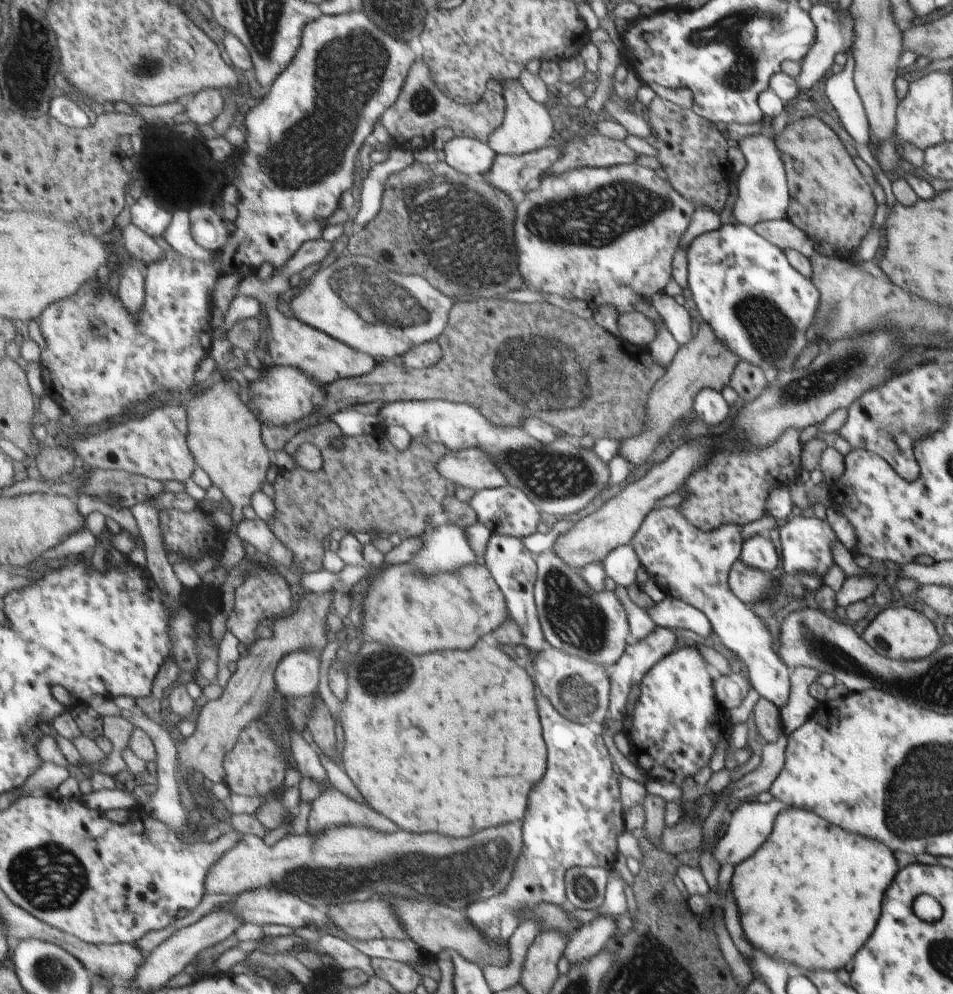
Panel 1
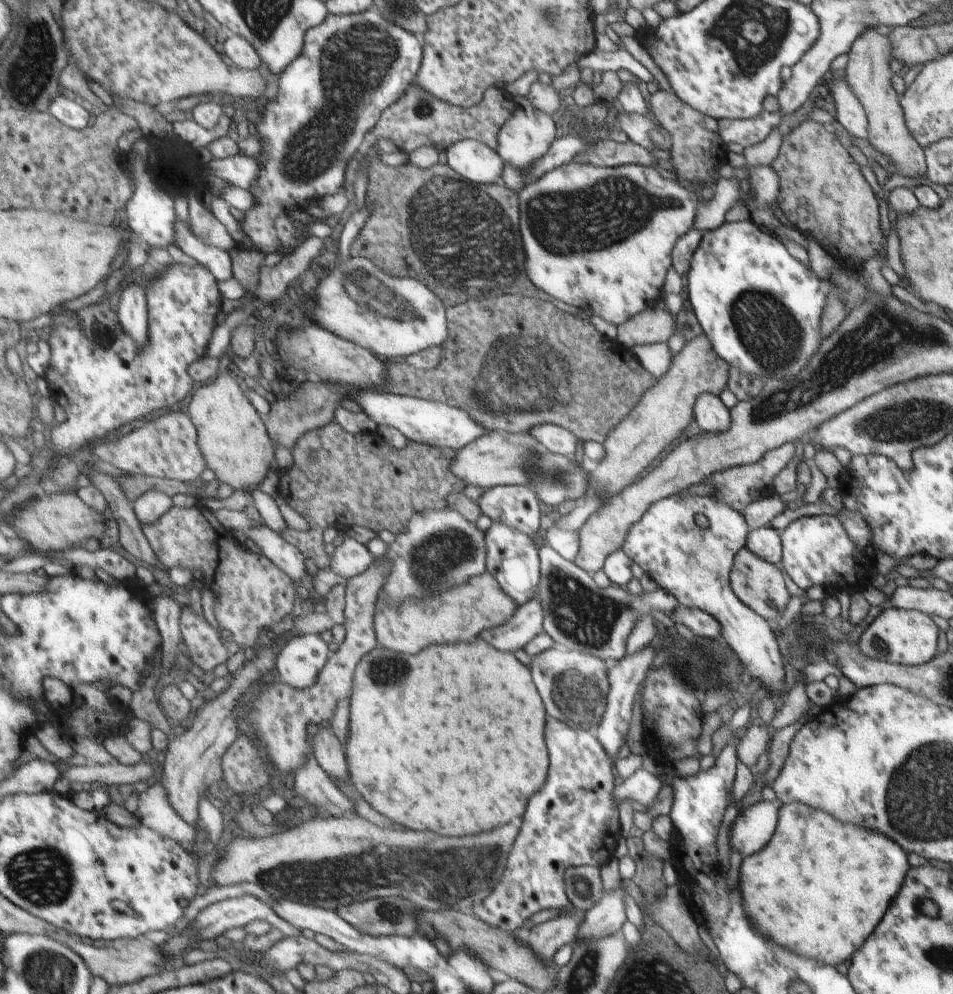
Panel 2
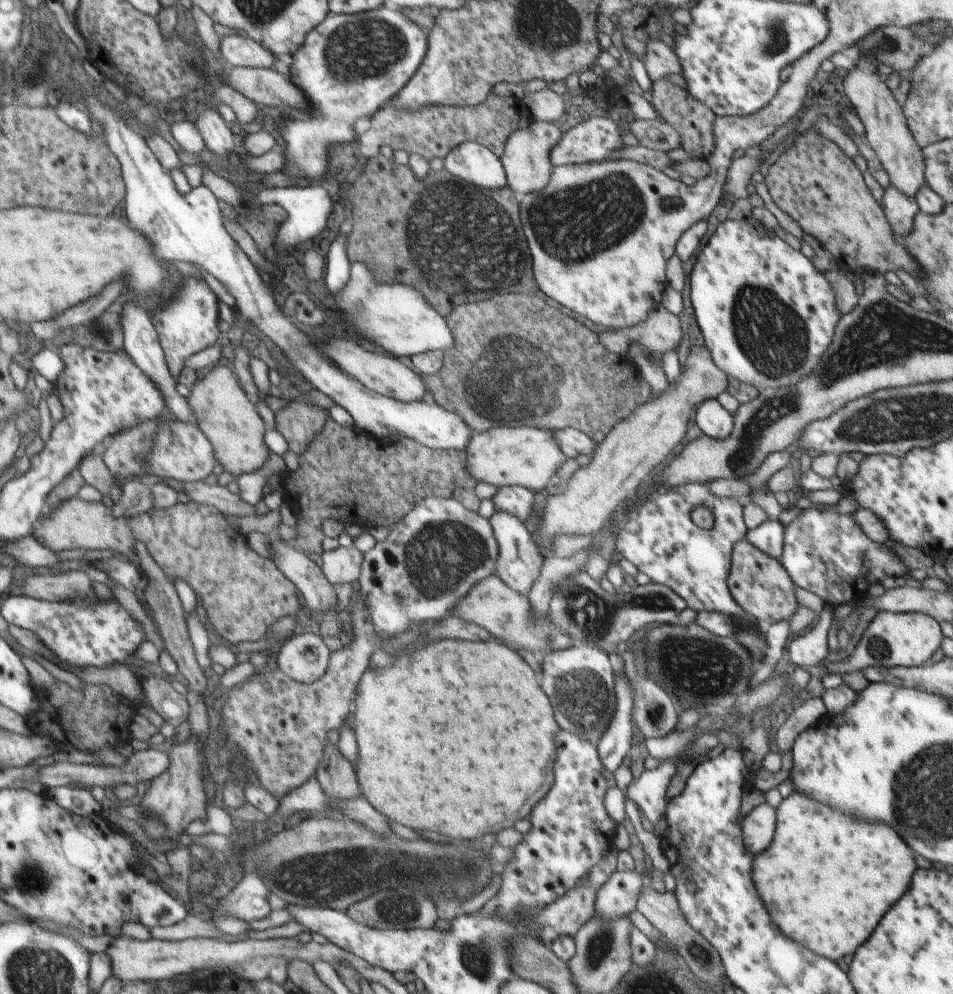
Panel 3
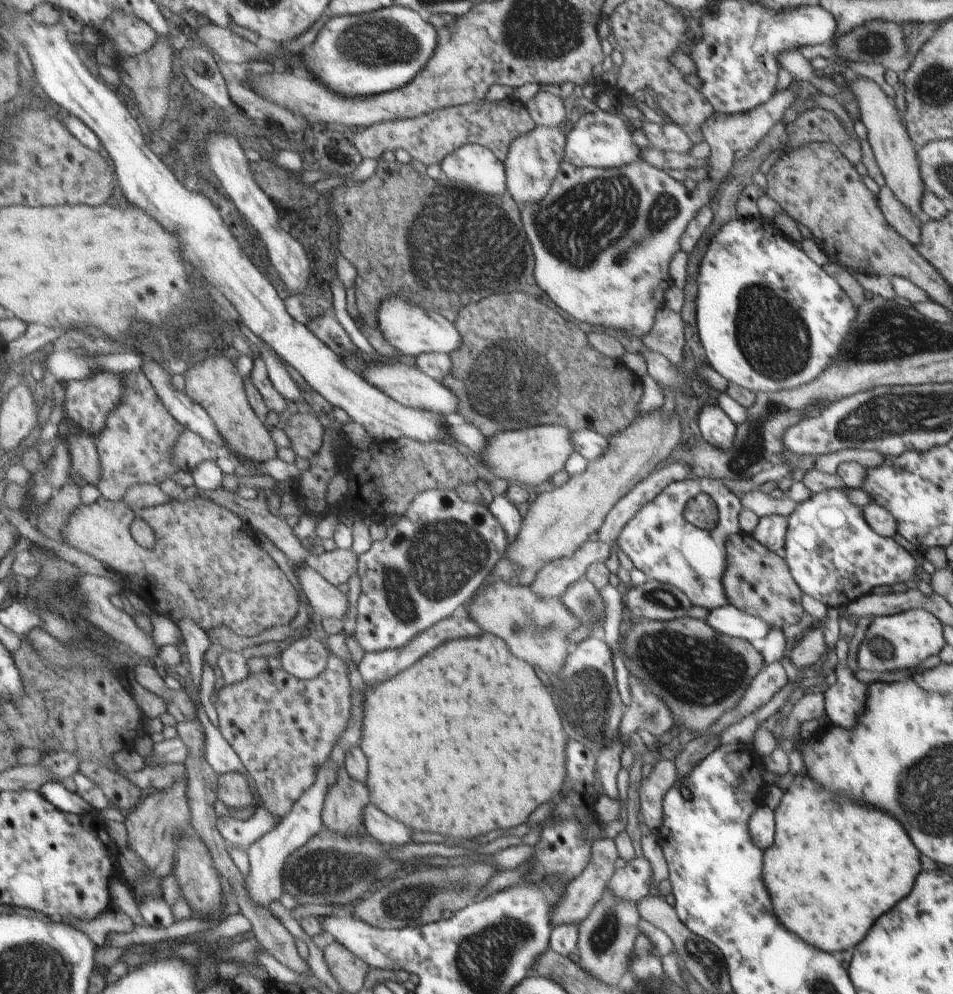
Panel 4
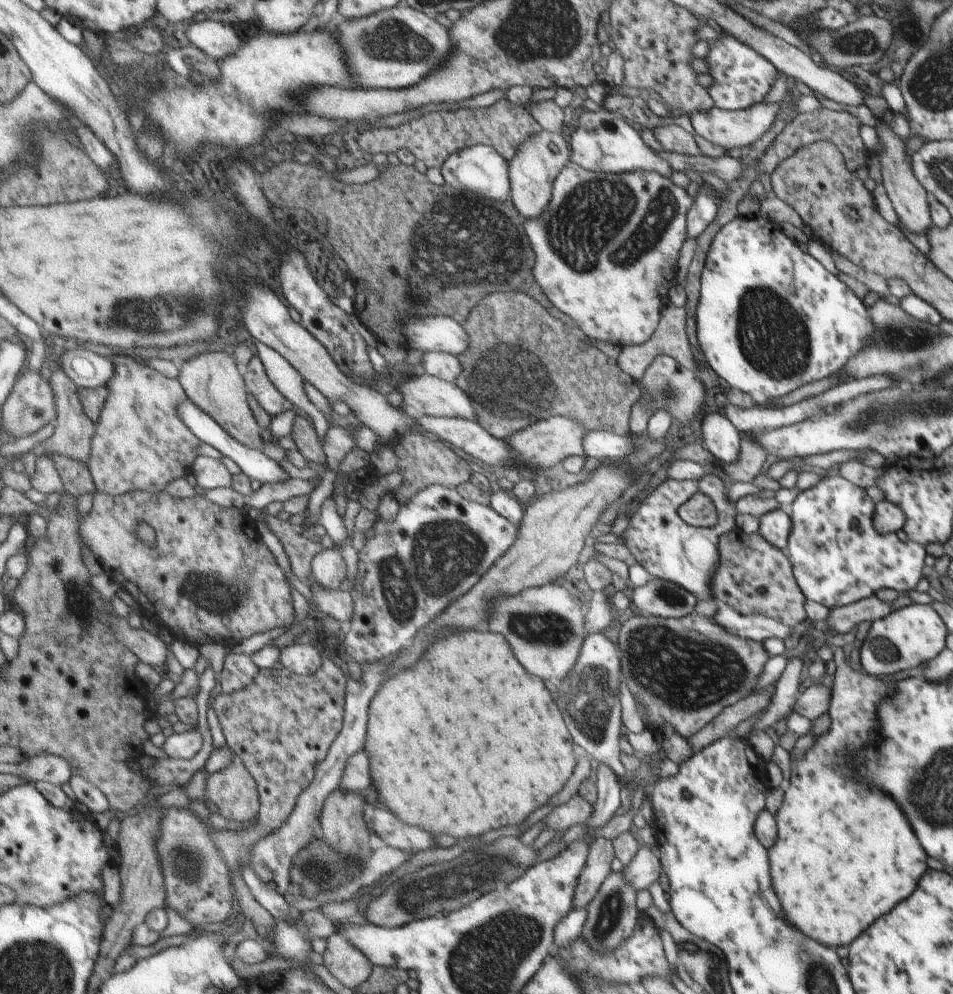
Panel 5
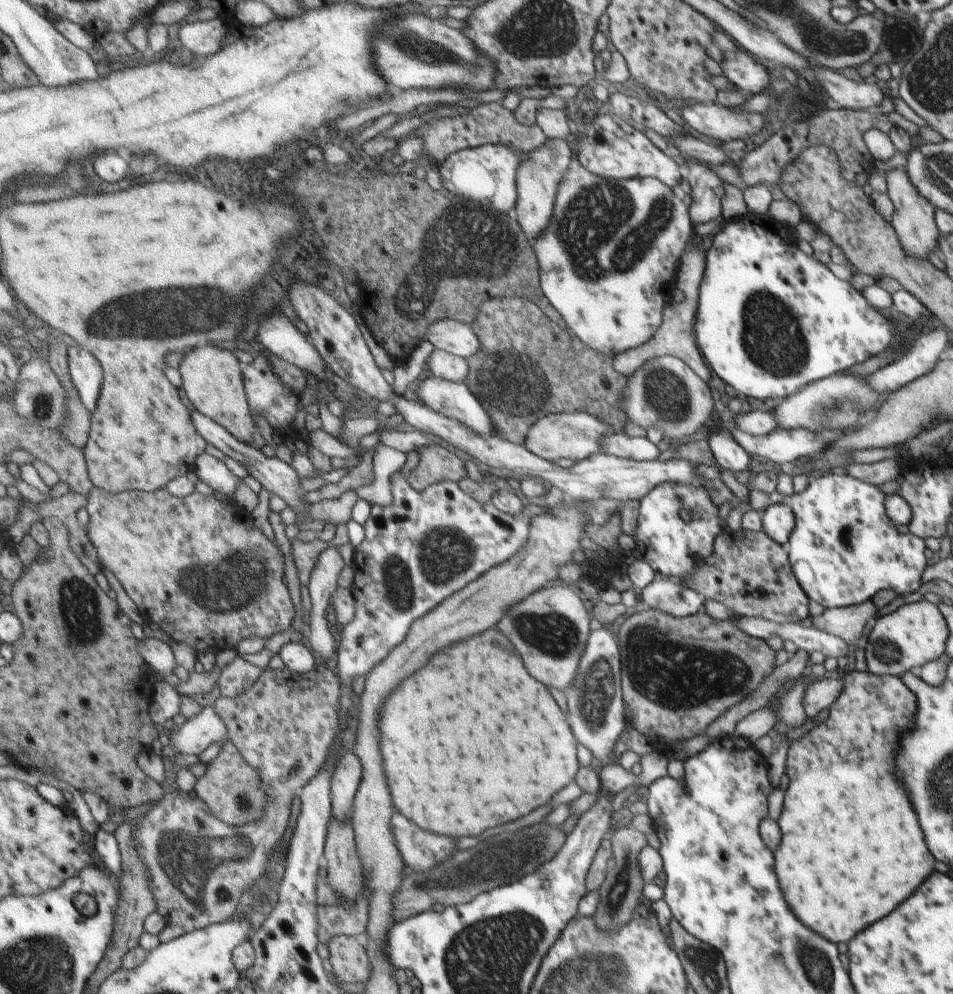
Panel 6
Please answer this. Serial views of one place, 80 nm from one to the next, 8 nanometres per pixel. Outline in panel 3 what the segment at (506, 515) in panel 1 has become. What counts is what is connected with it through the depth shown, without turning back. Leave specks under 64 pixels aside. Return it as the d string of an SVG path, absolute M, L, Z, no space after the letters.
M508 485L498 488L498 492L492 496L494 512L504 510L508 514L516 514L518 520L525 523L532 510L534 510L534 493L519 485Z

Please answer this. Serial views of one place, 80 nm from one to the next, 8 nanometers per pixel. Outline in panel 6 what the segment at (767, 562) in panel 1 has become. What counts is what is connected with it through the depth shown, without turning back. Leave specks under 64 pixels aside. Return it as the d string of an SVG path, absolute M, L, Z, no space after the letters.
M771 503L762 511L763 530L771 539L786 545L795 525L795 516L788 503Z

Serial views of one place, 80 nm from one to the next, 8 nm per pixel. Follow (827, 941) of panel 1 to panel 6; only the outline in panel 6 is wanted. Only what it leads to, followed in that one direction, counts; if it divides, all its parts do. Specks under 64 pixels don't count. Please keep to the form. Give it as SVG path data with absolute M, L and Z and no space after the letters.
M851 671L843 676L843 689L839 692L838 698L832 704L831 713L826 722L809 731L804 738L792 744L787 752L785 772L788 774L790 783L784 793L784 802L781 815L777 823L784 836L776 847L776 872L780 872L780 884L784 884L784 896L788 896L790 908L820 936L826 940L832 940L834 944L852 940L858 932L862 932L866 926L874 924L876 920L888 916L900 902L910 898L914 890L924 882L924 878L930 872L936 872L936 858L928 852L922 830L918 826L918 818L906 798L906 792L898 782L892 780L892 744L898 746L898 732L908 730L914 714L918 714L918 700L915 693L903 683L901 677L894 675L875 675L870 671Z

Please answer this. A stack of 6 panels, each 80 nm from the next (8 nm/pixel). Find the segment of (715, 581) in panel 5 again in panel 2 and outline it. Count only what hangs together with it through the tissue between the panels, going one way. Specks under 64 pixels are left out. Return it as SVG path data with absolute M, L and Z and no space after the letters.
M745 546L740 548L735 557L734 570L731 572L730 584L732 591L743 604L764 617L770 623L777 623L784 610L791 602L791 595L786 588L786 582L780 566L769 564L766 560L754 556Z

